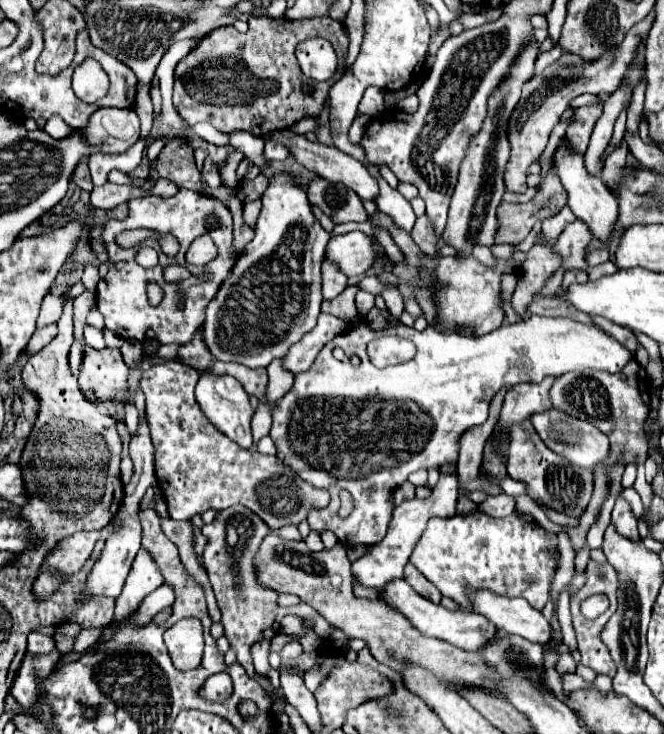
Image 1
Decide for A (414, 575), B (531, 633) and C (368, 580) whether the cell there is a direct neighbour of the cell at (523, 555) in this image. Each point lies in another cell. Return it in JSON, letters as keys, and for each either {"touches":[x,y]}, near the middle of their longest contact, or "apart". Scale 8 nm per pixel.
{"A":{"touches":[426,578]},"B":{"touches":[503,596]},"C":{"touches":[425,529]}}

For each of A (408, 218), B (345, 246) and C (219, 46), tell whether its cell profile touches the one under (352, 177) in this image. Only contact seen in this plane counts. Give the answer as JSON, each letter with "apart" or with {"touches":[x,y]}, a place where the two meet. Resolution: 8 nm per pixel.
{"A":{"touches":[376,179]},"B":"apart","C":{"touches":[277,131]}}

